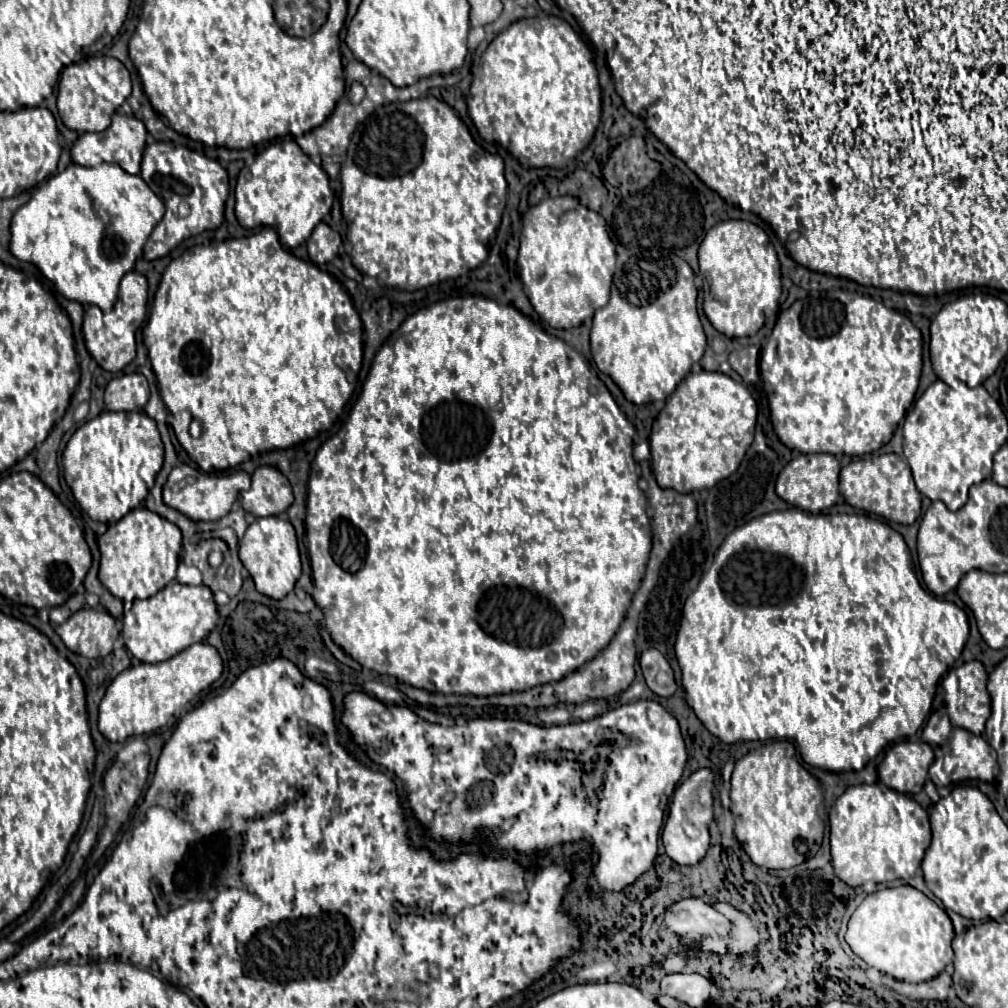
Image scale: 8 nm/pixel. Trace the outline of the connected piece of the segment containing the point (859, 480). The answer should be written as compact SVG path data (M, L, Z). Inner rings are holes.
M896 453L886 455L872 455L854 459L840 471L840 493L844 495L846 503L850 503L856 509L864 509L866 513L874 513L878 517L884 517L894 523L910 525L920 515L920 493L914 485L910 465L906 459L898 457Z

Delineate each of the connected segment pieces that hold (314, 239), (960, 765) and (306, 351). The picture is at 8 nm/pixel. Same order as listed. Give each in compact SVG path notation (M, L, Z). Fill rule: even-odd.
M320 223L306 243L310 259L318 265L332 261L340 249L340 245L342 245L340 233L332 231L326 223Z
M954 729L952 735L948 737L948 743L935 748L935 759L929 768L930 780L936 787L949 786L961 781L978 780L984 782L995 781L999 767L997 763L996 751L986 743L982 736L974 735L966 729Z
M260 229L258 233L242 239L226 239L226 241L213 241L211 245L195 246L186 251L182 257L174 259L168 269L162 275L162 281L158 285L150 317L144 327L144 345L148 349L148 357L152 363L152 369L158 379L162 401L166 403L168 411L174 417L172 429L180 441L180 445L186 449L186 453L198 463L198 467L206 473L218 473L232 469L244 461L248 461L252 455L262 451L274 451L274 449L288 449L296 443L308 441L316 437L322 431L328 431L338 415L342 413L346 401L352 395L352 385L348 381L348 369L360 367L362 363L362 321L352 305L350 295L342 289L342 285L330 277L326 271L320 271L314 263L306 263L298 259L290 251L286 251L280 241L278 233L274 229ZM192 417L202 421L202 437L192 439L188 433L188 425Z

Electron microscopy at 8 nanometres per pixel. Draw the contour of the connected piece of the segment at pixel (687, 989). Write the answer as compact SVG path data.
M674 973L674 975L666 975L662 979L662 993L670 995L690 1007L702 1007L712 991L712 981L704 979L702 975L682 975L682 973Z

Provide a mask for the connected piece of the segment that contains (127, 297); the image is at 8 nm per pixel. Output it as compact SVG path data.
M130 271L120 283L118 299L113 309L106 313L90 306L83 319L83 334L87 350L106 371L122 371L136 357L135 332L147 319L148 281L144 275Z

